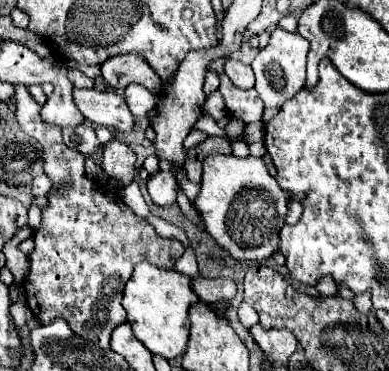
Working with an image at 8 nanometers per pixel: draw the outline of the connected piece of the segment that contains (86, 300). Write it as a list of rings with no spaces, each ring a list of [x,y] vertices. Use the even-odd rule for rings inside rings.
[[[16,87],[16,119],[18,125],[22,127],[22,131],[30,137],[34,137],[36,141],[40,141],[40,145],[44,147],[44,171],[46,175],[54,181],[54,187],[50,189],[48,195],[48,207],[42,211],[42,227],[38,233],[34,233],[34,251],[30,253],[30,273],[24,281],[26,287],[26,301],[28,307],[32,309],[32,313],[38,317],[38,321],[42,325],[52,323],[52,319],[62,317],[68,321],[70,329],[100,345],[104,351],[110,349],[110,335],[112,331],[126,321],[126,311],[120,305],[122,299],[122,291],[126,281],[132,277],[132,269],[136,263],[140,261],[148,261],[148,263],[158,263],[160,269],[172,269],[174,263],[182,257],[182,253],[186,251],[184,245],[178,239],[166,239],[160,237],[154,227],[138,217],[132,209],[128,209],[118,195],[108,193],[100,187],[96,187],[92,181],[88,181],[84,177],[84,155],[80,155],[78,151],[72,151],[70,147],[64,147],[62,141],[62,131],[60,127],[48,127],[42,123],[40,119],[40,107],[32,95],[28,93],[26,87]],[[62,183],[68,183],[68,187],[64,191],[58,191]]]

